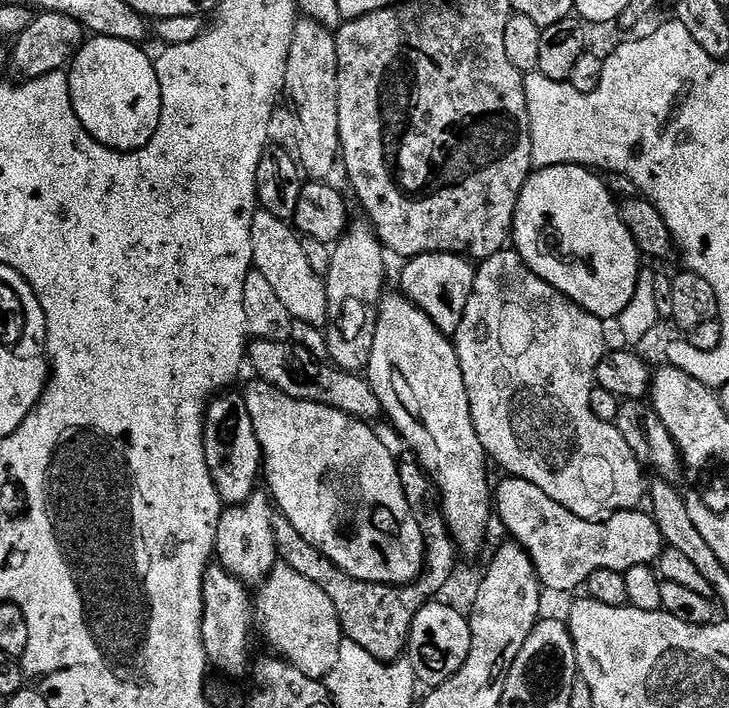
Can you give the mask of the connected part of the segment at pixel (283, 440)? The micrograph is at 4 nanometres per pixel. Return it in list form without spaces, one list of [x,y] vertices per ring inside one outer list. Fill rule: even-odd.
[[[252,378],[245,388],[242,388],[242,395],[246,402],[246,410],[250,410],[250,422],[254,422],[254,434],[260,443],[260,455],[262,457],[262,472],[268,475],[267,491],[278,509],[279,515],[284,516],[314,546],[323,556],[330,558],[334,566],[341,568],[350,578],[358,578],[362,582],[371,584],[410,584],[420,579],[420,571],[424,568],[424,539],[422,530],[416,521],[416,515],[412,512],[410,502],[406,502],[406,494],[402,490],[402,478],[398,478],[398,460],[378,442],[378,434],[371,423],[363,420],[355,420],[353,416],[347,416],[342,410],[334,410],[325,404],[318,402],[306,402],[298,398],[290,398],[290,394],[282,394],[274,386],[259,378]]]

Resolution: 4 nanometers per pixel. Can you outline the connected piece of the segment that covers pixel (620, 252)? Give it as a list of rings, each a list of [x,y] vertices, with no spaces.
[[[579,164],[536,168],[522,186],[522,194],[514,210],[510,240],[514,251],[524,260],[530,271],[538,274],[538,278],[550,282],[554,290],[558,290],[599,320],[615,321],[635,295],[642,275],[640,247],[622,222],[617,197],[613,196],[603,179],[591,168],[581,168]]]

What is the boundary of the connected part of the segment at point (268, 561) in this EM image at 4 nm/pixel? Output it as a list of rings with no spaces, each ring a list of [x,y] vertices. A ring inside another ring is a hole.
[[[257,490],[241,504],[225,507],[220,514],[216,531],[216,550],[219,567],[242,581],[246,586],[259,586],[276,569],[276,539],[274,538],[274,504],[269,493]],[[253,584],[253,585],[252,585]]]

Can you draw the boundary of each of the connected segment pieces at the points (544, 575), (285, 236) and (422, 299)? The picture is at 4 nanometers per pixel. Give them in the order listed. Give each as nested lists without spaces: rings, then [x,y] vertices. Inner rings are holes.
[[[505,475],[504,481],[494,488],[494,512],[504,523],[511,539],[526,550],[526,554],[534,562],[534,570],[538,574],[541,585],[552,592],[572,592],[575,588],[583,589],[587,585],[590,574],[594,570],[614,570],[615,572],[629,572],[634,566],[646,564],[655,565],[659,561],[661,552],[666,545],[654,518],[644,510],[629,510],[614,512],[607,518],[587,520],[578,518],[578,514],[570,514],[566,506],[558,506],[554,498],[542,494],[534,482],[526,482],[517,476]]]
[[[263,210],[252,213],[252,263],[255,271],[261,272],[270,281],[270,286],[278,293],[278,298],[284,303],[286,310],[290,310],[293,320],[310,322],[317,326],[327,325],[325,277],[314,274],[314,270],[310,270],[310,262],[306,259],[306,253],[302,251],[302,239],[289,221],[274,218],[274,214]]]
[[[431,252],[413,256],[400,272],[399,291],[424,311],[426,318],[445,334],[455,334],[462,326],[462,314],[466,314],[466,302],[472,293],[476,268],[467,256],[455,256],[449,252]]]

